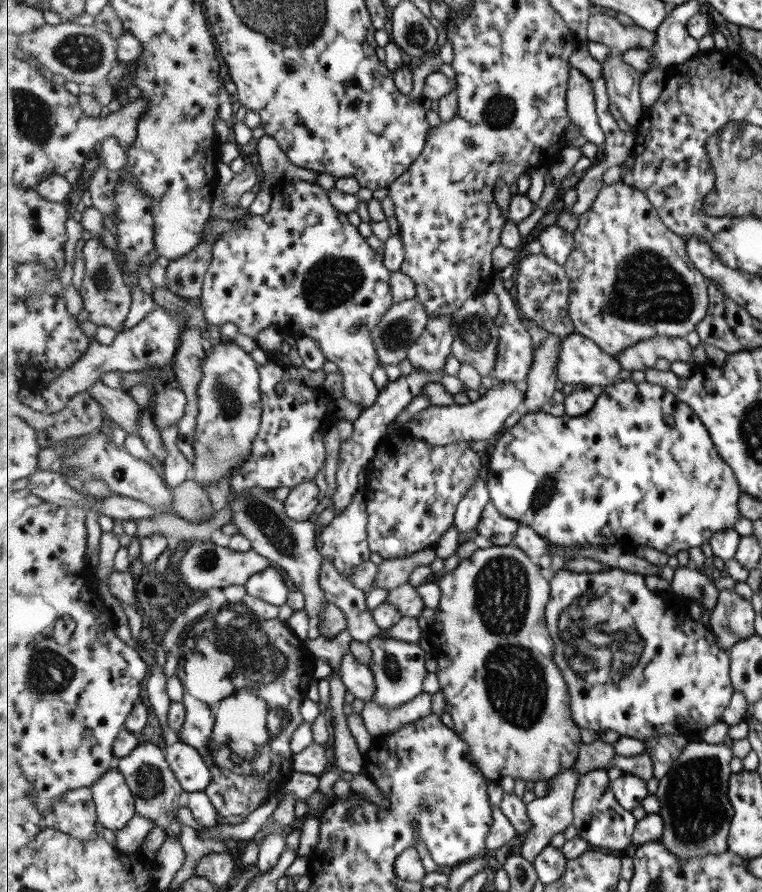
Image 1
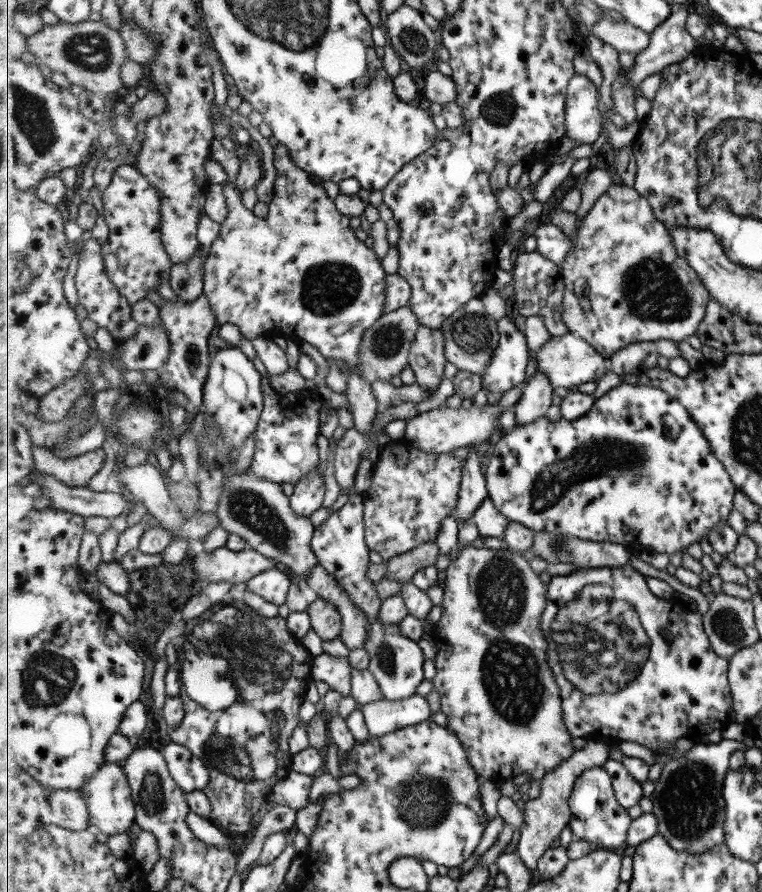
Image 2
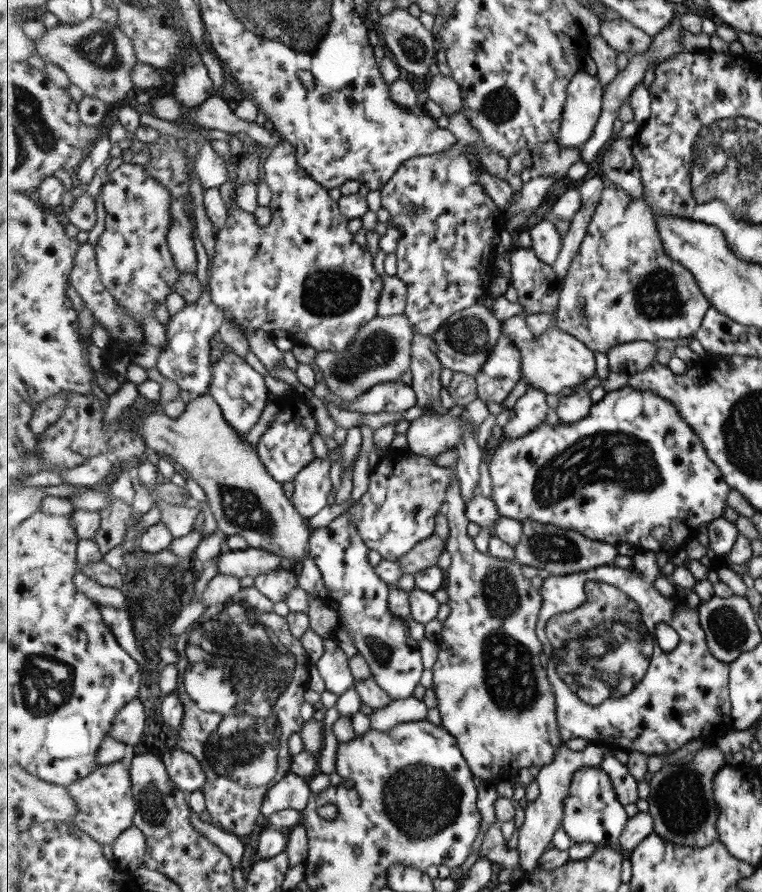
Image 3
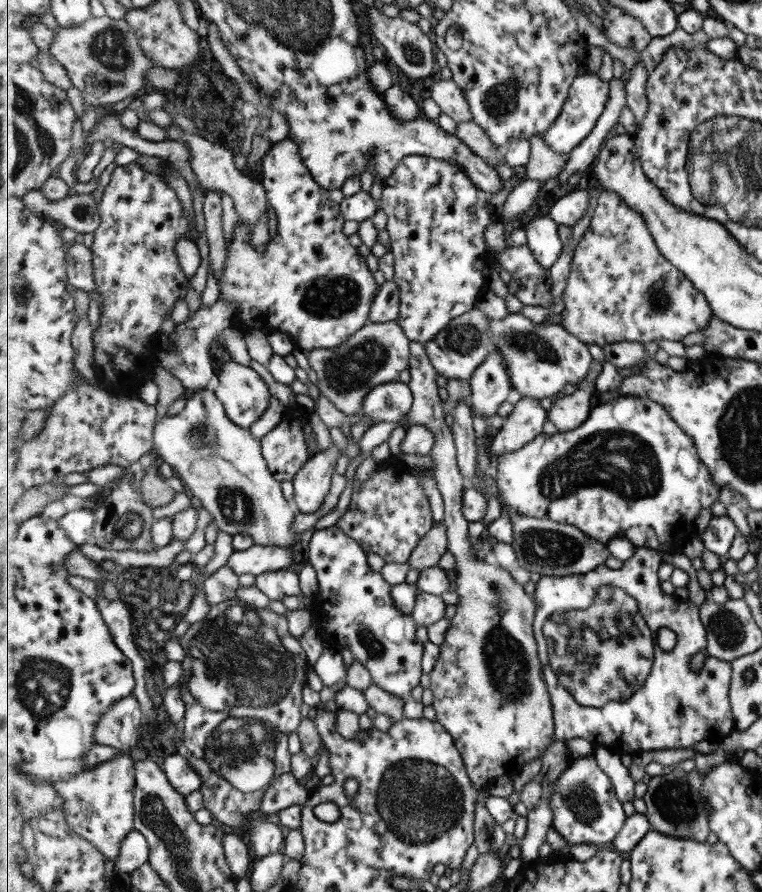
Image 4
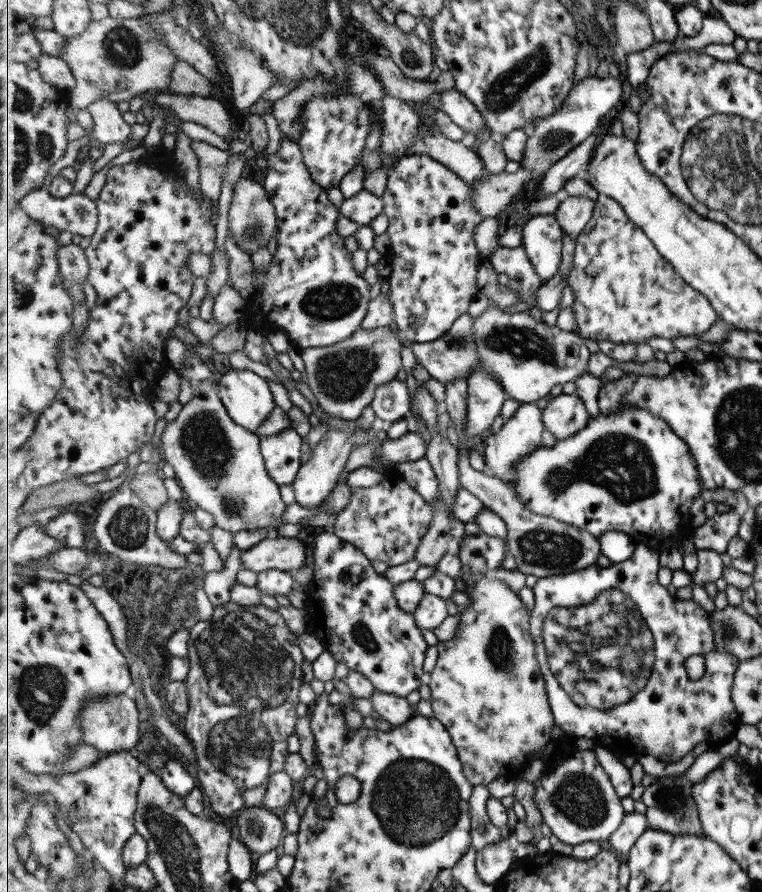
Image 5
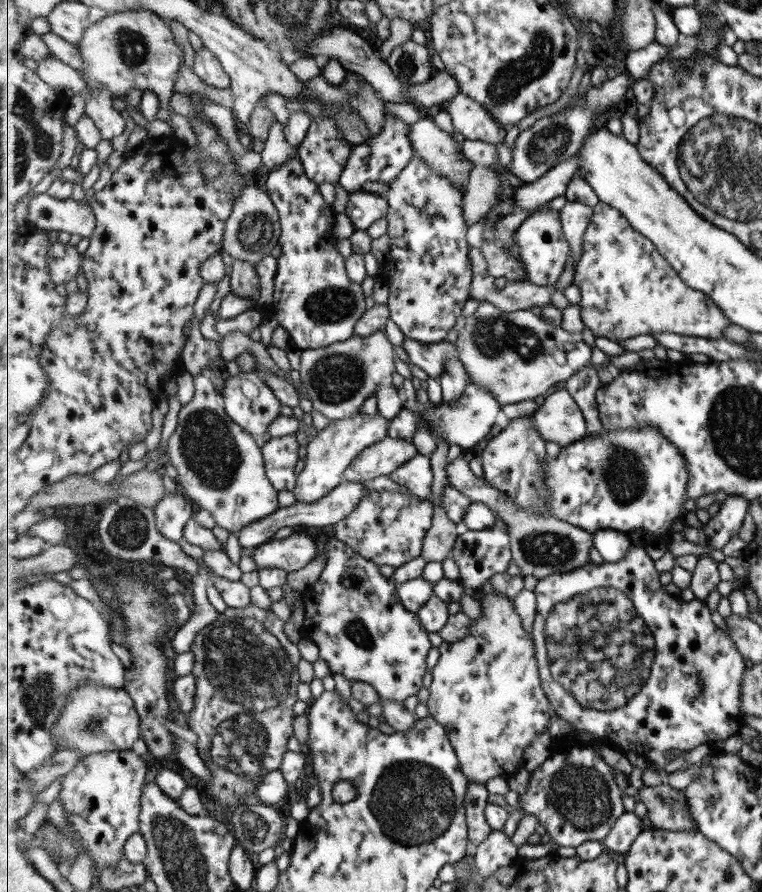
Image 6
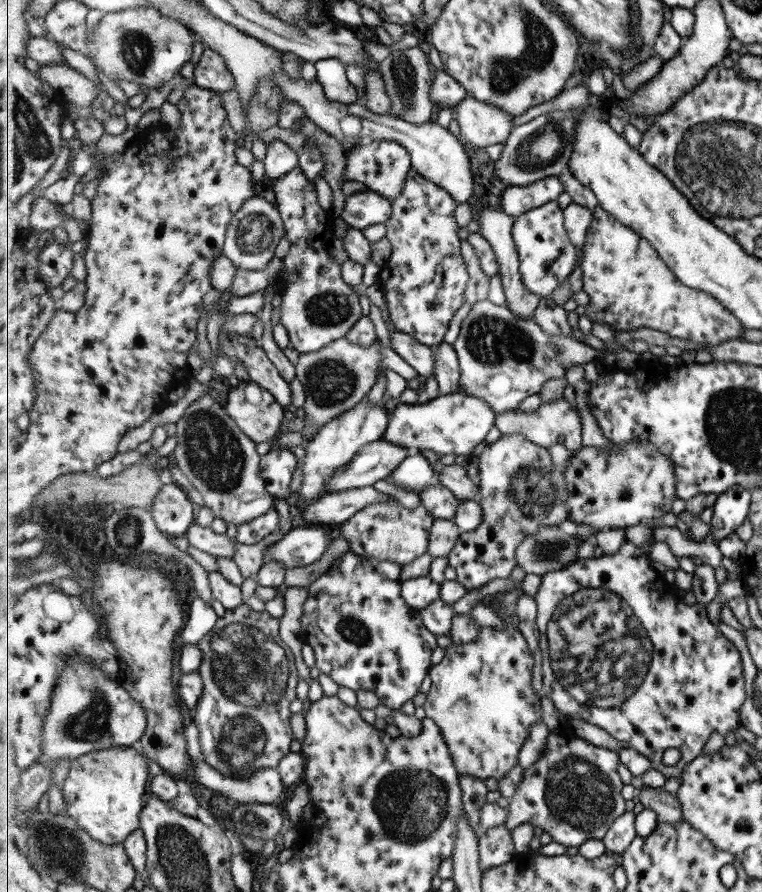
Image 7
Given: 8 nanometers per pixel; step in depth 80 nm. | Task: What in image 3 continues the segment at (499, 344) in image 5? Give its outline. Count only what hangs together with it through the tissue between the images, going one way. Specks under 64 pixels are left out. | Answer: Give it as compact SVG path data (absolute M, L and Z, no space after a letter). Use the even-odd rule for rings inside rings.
M520 313L514 315L502 324L502 333L509 335L513 339L514 344L518 346L519 352L521 353L521 364L522 364L522 380L528 382L528 387L538 388L544 390L547 394L559 394L559 392L567 393L576 388L579 384L583 384L585 380L597 376L597 359L596 351L593 351L591 347L587 346L580 339L577 339L575 335L568 334L567 331L557 330L557 328L546 328L544 333L537 336L533 336L533 330L529 328L526 315Z

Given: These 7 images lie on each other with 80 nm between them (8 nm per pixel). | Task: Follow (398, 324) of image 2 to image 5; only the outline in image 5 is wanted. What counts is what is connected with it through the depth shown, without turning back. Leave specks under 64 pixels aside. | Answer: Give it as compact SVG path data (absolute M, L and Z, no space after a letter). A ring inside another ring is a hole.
M389 326L375 330L360 329L352 338L336 345L302 350L304 375L323 412L348 422L357 422L364 410L373 402L375 389L394 381L397 372L403 369L403 358L401 358L403 344L399 342L399 338L402 338L400 332L393 332Z

